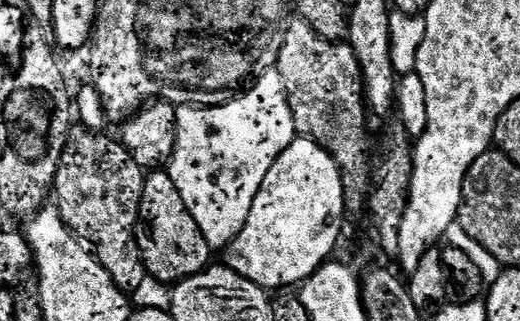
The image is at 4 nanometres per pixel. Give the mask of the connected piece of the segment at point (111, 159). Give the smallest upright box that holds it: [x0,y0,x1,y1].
[53,123,147,293]

